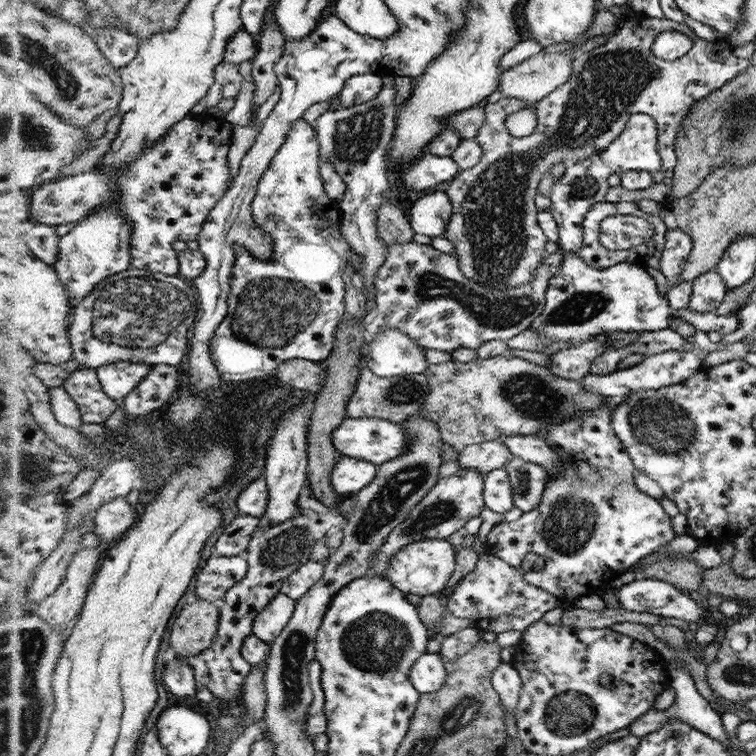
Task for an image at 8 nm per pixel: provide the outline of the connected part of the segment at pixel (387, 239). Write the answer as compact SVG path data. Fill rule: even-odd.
M385 202L376 210L375 225L379 238L387 245L401 245L412 242L415 232L412 230L407 212Z

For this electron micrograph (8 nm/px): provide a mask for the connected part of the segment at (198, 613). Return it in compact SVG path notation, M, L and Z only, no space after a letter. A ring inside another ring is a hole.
M200 598L193 604L186 604L172 630L171 647L177 657L189 659L214 646L221 628L221 606Z

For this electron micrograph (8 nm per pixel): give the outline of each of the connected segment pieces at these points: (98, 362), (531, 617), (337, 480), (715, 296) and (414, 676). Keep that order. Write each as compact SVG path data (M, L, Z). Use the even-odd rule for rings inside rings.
M132 267L100 283L90 296L76 306L75 318L70 329L74 359L81 364L80 369L86 371L123 360L150 365L182 364L190 354L190 330L196 324L200 313L200 294L184 278Z
M488 552L480 557L473 572L456 583L445 597L448 602L446 612L470 621L471 627L482 632L496 633L496 636L510 630L524 632L534 622L543 622L542 618L546 618L550 610L563 603L559 597L542 590L542 587L526 582L517 567Z
M344 455L332 469L331 485L341 498L357 494L377 476L377 467L363 458L350 458Z
M715 271L702 274L692 284L693 295L686 309L692 309L699 313L715 312L728 290L726 283Z
M429 652L418 658L418 661L414 663L412 673L409 675L414 688L417 688L421 694L438 692L444 687L446 678L446 668L440 654Z

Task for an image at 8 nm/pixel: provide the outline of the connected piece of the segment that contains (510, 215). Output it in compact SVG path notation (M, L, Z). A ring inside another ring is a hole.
M625 18L624 25L609 36L606 43L593 50L581 53L573 60L573 74L560 88L540 101L530 103L537 114L537 127L533 134L524 138L514 138L508 134L505 118L521 108L528 107L525 99L502 97L488 103L485 109L486 122L475 136L485 156L470 169L465 169L450 182L446 194L452 200L453 216L447 226L445 238L455 244L454 255L459 259L461 270L478 285L494 290L514 288L533 282L534 275L540 268L546 248L546 235L537 221L538 210L532 206L532 196L540 178L550 171L554 164L563 162L567 165L586 160L594 154L600 154L621 136L622 131L633 114L649 114L658 123L658 147L660 148L661 169L672 172L677 167L677 135L681 133L681 122L685 120L690 107L701 98L721 89L734 77L749 68L749 59L734 55L735 47L722 38L714 42L698 37L686 23L674 22L674 19L648 18L636 20ZM666 31L680 31L690 37L692 48L678 60L658 58L652 50L656 38Z

